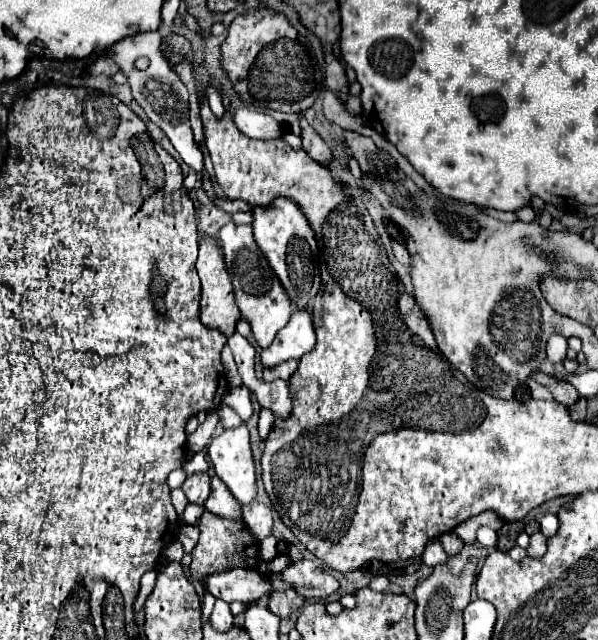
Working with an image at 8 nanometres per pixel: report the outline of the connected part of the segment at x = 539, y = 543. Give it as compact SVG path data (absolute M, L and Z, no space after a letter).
M534 533L534 535L530 537L528 555L530 555L530 557L540 557L540 555L544 555L544 551L546 551L546 537L544 537L542 533Z

